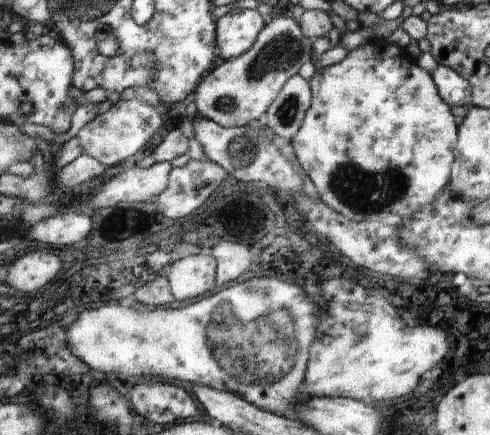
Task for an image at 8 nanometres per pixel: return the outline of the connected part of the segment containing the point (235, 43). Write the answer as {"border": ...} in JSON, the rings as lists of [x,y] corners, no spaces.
{"border":[[[255,9],[231,10],[218,20],[220,60],[232,60],[250,50],[266,26],[264,18]]]}

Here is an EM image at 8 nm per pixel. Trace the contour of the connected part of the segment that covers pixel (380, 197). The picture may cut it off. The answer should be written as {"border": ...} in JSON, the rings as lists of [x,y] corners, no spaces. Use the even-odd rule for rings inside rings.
{"border":[[[358,46],[358,48],[348,51],[342,62],[315,70],[309,82],[312,93],[310,106],[305,112],[298,132],[290,139],[290,142],[301,169],[310,177],[318,196],[330,208],[335,209],[336,212],[351,221],[371,221],[398,227],[404,219],[410,219],[420,208],[434,202],[446,190],[446,186],[451,180],[451,166],[454,162],[454,154],[450,154],[450,150],[454,150],[454,146],[456,146],[456,136],[458,136],[456,128],[458,126],[454,122],[454,116],[452,116],[448,104],[440,96],[439,90],[436,90],[436,84],[432,82],[433,76],[430,76],[426,70],[422,70],[412,60],[404,58],[403,54],[396,55],[396,58],[384,58],[378,54],[378,50],[374,50],[374,46],[367,46],[370,50],[364,50],[364,47]]]}

